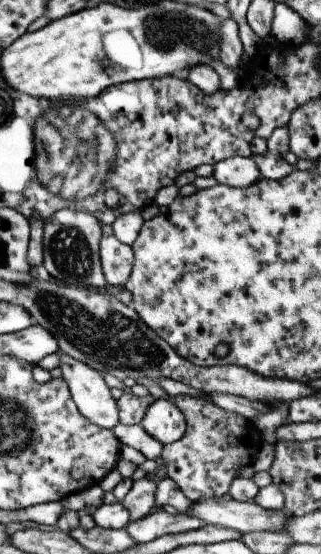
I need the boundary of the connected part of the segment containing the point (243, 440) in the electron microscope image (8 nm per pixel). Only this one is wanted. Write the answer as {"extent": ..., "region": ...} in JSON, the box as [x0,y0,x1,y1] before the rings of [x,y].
{"extent":[161,395,262,502],"region":[[[190,395],[172,399],[184,414],[186,430],[180,440],[164,445],[161,457],[167,476],[192,502],[224,496],[238,472],[254,463],[262,442],[260,432],[245,416],[226,412],[206,399]]]}

